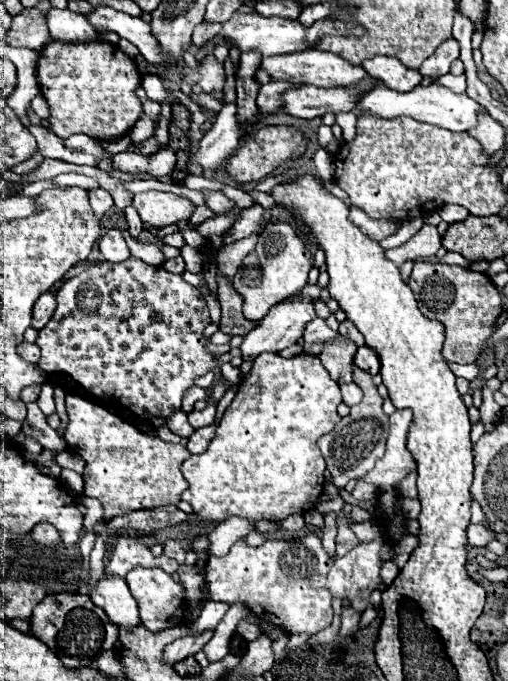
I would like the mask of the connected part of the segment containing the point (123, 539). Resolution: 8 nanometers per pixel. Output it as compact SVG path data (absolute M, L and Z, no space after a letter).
M127 534L119 536L115 550L113 550L113 558L111 562L105 566L107 574L115 574L115 576L125 576L129 570L133 570L137 564L147 564L147 568L163 568L167 574L177 572L179 564L171 558L167 558L165 554L161 556L153 556L151 550L145 544L135 542L133 538L129 538Z

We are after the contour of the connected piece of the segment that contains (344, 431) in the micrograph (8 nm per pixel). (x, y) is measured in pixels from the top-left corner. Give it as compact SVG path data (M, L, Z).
M355 368L353 378L365 392L363 400L351 408L349 416L341 418L341 422L329 434L319 438L319 442L317 442L323 452L323 458L327 462L327 468L331 472L337 492L341 492L349 480L359 480L363 474L367 474L367 470L371 470L375 466L375 462L385 452L385 440L389 434L389 418L381 408L383 398L379 396L377 386L373 384L373 376L361 368Z

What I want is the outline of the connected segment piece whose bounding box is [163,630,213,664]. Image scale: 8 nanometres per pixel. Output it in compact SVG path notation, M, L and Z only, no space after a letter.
M207 630L203 634L187 634L185 638L179 638L165 648L163 660L167 664L175 664L185 660L187 656L195 656L211 640L211 636L213 636L213 630Z

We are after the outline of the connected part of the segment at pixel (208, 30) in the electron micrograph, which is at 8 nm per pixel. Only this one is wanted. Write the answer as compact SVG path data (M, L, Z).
M201 22L201 24L195 26L195 30L193 30L193 44L195 44L195 46L203 46L207 40L215 38L219 32L221 32L221 24Z

